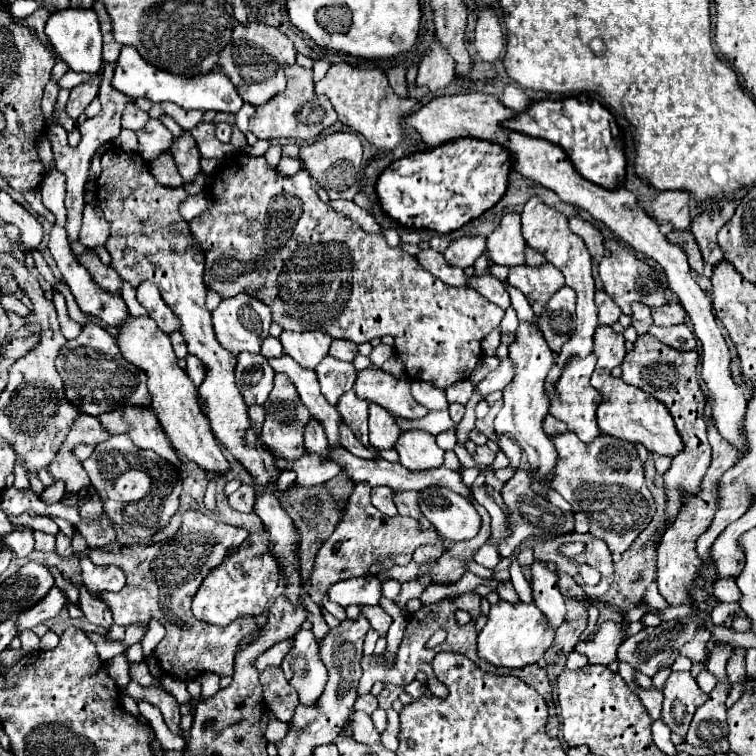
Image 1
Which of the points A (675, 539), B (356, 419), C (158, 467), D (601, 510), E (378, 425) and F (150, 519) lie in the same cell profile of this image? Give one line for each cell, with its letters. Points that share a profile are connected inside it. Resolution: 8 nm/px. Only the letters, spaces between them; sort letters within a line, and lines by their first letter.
A
B
C F
D
E

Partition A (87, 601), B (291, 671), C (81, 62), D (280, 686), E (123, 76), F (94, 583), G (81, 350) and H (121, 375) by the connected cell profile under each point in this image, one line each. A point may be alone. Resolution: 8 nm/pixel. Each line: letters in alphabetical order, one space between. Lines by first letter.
A
B
C
D
E
F
G H

